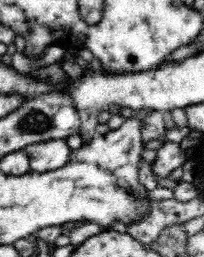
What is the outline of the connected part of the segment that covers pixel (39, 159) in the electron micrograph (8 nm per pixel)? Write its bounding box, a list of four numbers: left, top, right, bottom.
[23,138,74,173]

